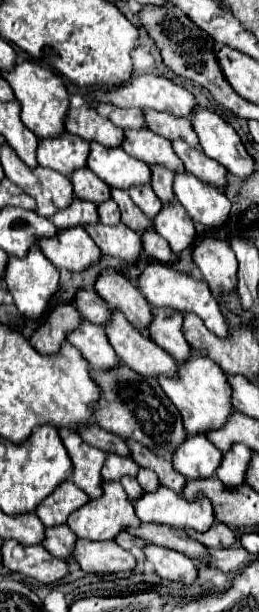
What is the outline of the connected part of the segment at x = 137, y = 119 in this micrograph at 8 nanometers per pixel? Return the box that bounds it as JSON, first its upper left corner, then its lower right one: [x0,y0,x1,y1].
[109,108,145,130]

